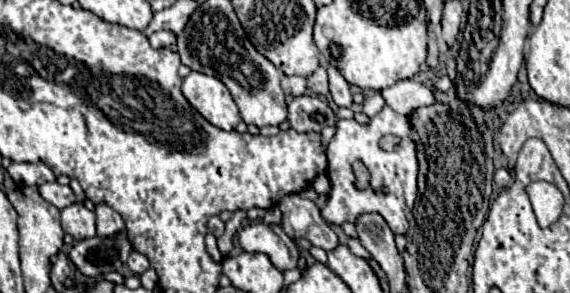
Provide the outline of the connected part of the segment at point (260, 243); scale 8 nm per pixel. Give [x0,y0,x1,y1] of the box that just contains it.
[239,221,299,271]

